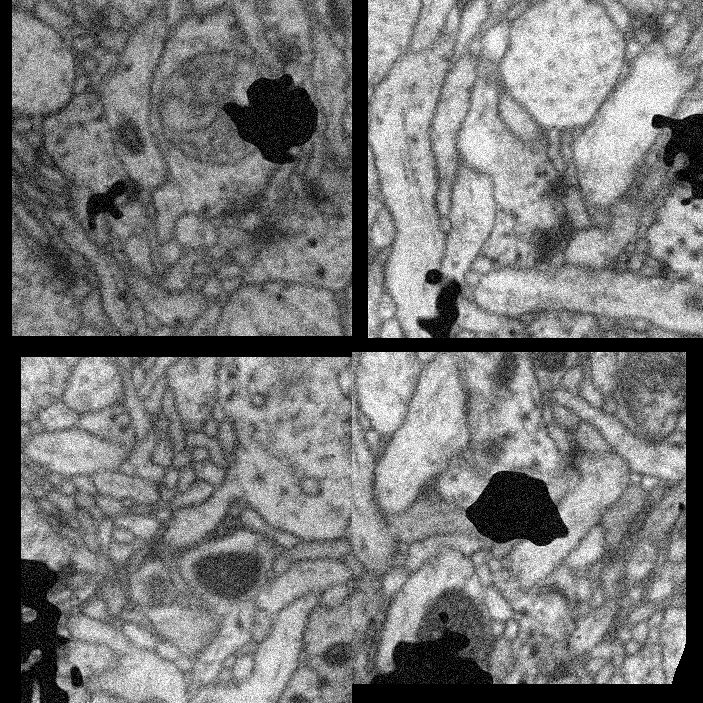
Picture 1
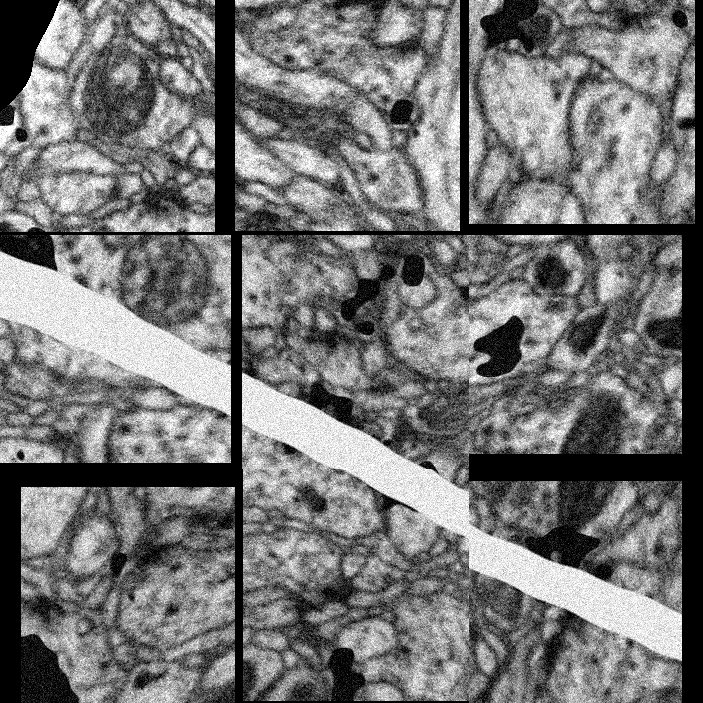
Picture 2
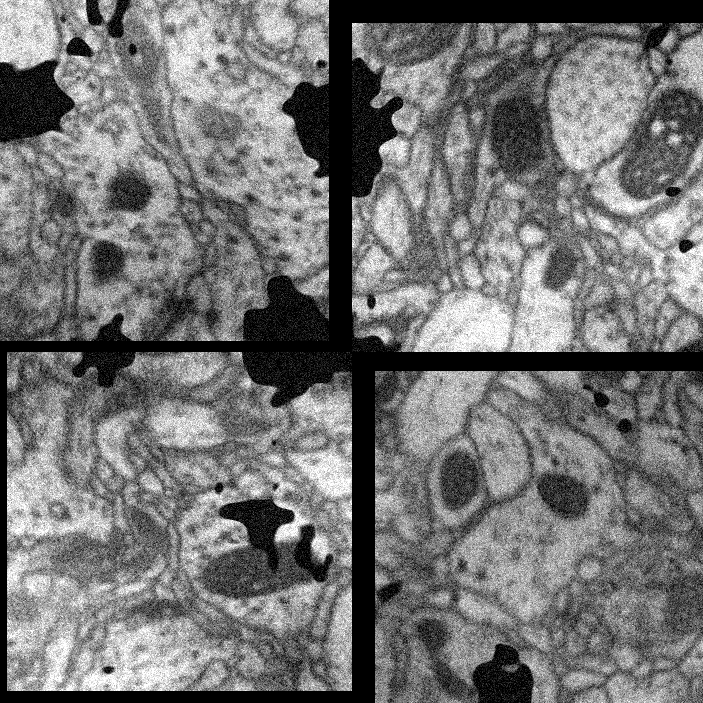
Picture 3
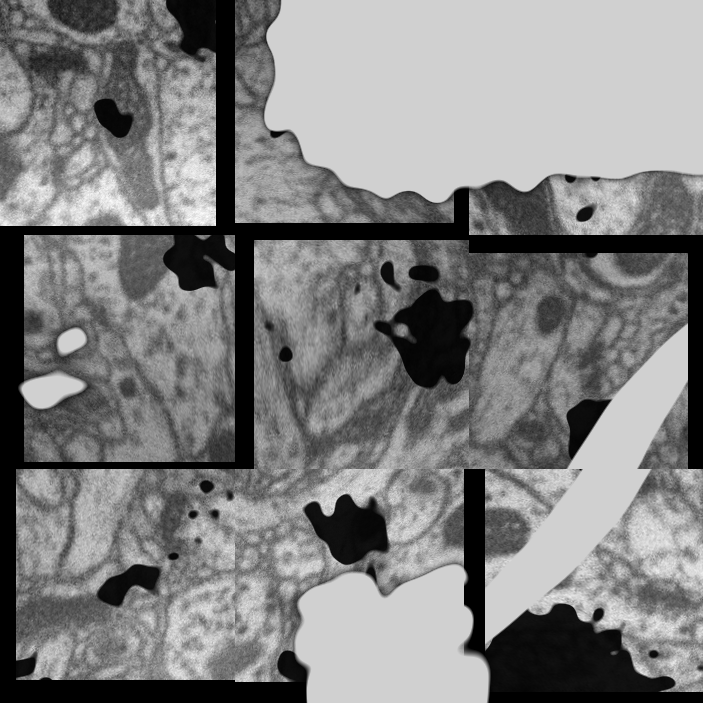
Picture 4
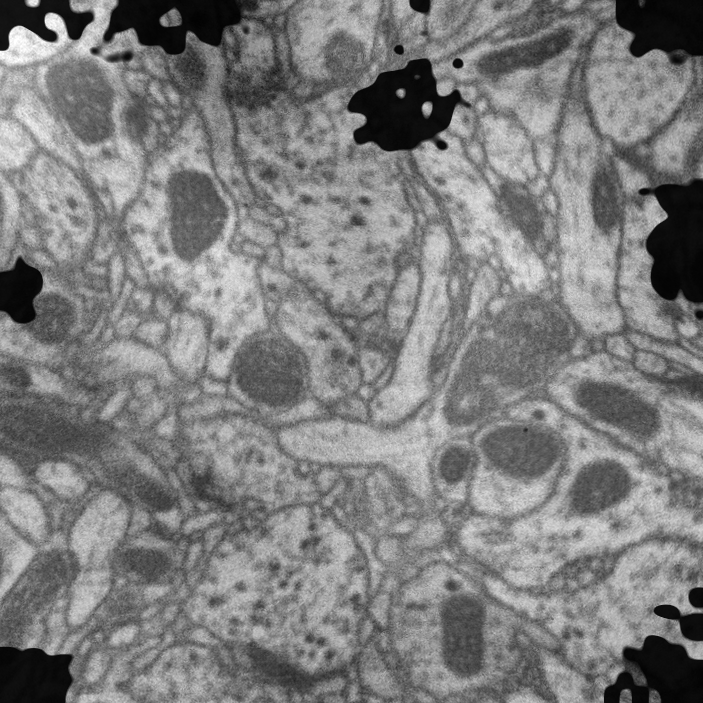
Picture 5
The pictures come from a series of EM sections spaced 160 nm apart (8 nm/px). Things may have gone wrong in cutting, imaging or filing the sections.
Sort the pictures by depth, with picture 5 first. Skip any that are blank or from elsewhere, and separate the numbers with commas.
5, 4, 3, 2, 1

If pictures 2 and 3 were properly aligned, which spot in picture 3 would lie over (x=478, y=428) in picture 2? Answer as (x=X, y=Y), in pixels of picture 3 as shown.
(x=221, y=477)

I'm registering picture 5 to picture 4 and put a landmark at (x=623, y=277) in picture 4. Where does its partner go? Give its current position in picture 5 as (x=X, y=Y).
(x=671, y=170)

